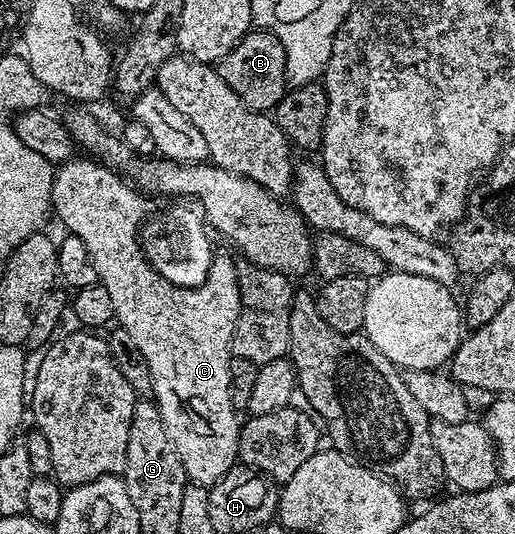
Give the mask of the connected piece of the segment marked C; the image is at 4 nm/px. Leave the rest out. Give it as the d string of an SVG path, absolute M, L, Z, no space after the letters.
M78 160L63 161L54 170L50 192L53 216L62 220L69 236L78 237L84 242L84 247L88 247L90 262L99 282L108 287L114 321L132 335L133 342L147 360L152 377L152 399L160 411L164 431L168 431L168 439L172 439L172 447L176 447L176 455L180 455L180 463L184 463L187 478L195 485L212 486L239 460L240 417L230 394L230 344L242 306L238 286L239 266L234 265L232 258L218 255L199 289L173 285L151 267L142 251L140 230L148 217L147 198L123 174L102 162Z

